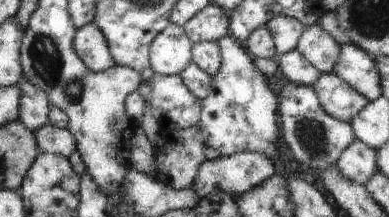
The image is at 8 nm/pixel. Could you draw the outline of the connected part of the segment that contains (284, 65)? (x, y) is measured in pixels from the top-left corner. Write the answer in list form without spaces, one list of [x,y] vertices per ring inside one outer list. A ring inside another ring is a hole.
[[[296,49],[276,55],[276,66],[287,81],[312,86],[321,75]]]

